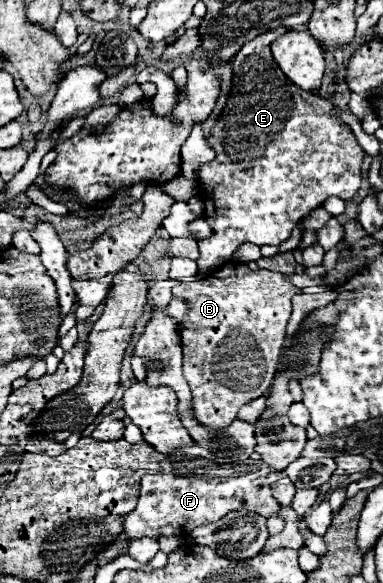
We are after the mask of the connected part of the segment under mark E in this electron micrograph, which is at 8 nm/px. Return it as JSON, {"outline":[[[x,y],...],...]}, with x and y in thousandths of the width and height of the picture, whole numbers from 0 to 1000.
{"outline":[[[747,48],[684,55],[674,65],[637,75],[637,82],[627,82],[627,89],[606,99],[606,158],[574,206],[543,237],[564,271],[548,281],[533,281],[517,298],[527,343],[538,350],[533,374],[559,395],[554,408],[517,412],[522,443],[512,449],[522,470],[548,470],[574,460],[606,443],[606,432],[616,432],[627,419],[653,415],[668,422],[726,422],[747,415],[762,391],[820,357],[841,353],[856,336],[914,343],[940,326],[945,274],[956,264],[930,244],[919,223],[872,196],[867,175],[846,172],[841,165],[809,161],[815,178],[804,178],[789,168],[794,154],[742,130],[705,89],[705,75],[747,55]]]}

